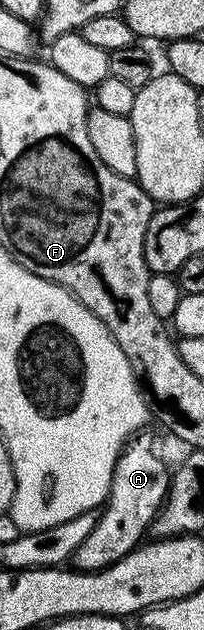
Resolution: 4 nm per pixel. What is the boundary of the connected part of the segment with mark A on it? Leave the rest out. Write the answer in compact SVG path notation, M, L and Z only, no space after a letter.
M137 434L125 443L114 465L112 484L102 504L98 525L90 529L90 537L78 545L70 560L71 566L77 571L101 571L122 561L126 553L145 542L152 523L160 514L168 494L170 467L164 464L163 457L156 452L155 441L144 434Z

